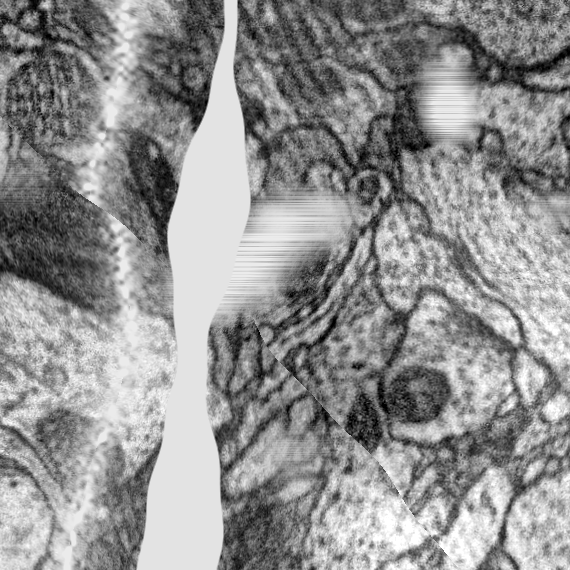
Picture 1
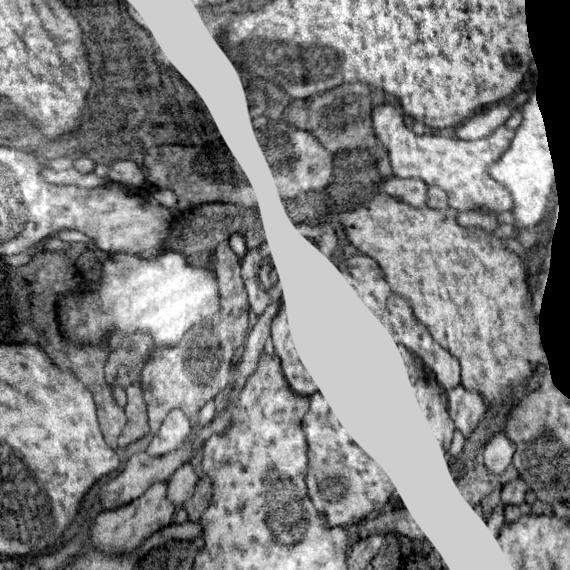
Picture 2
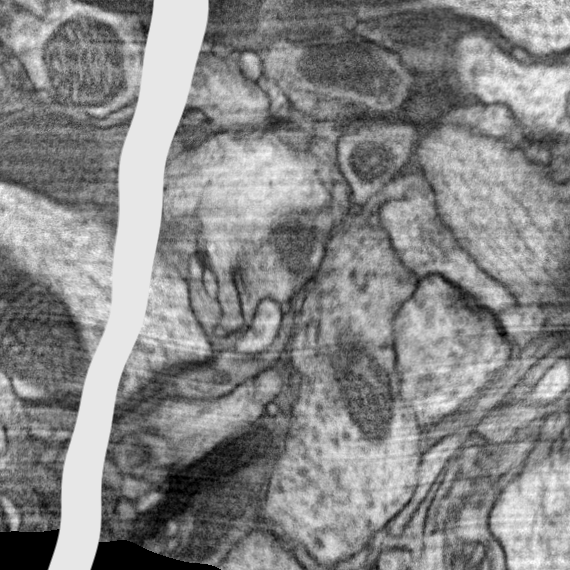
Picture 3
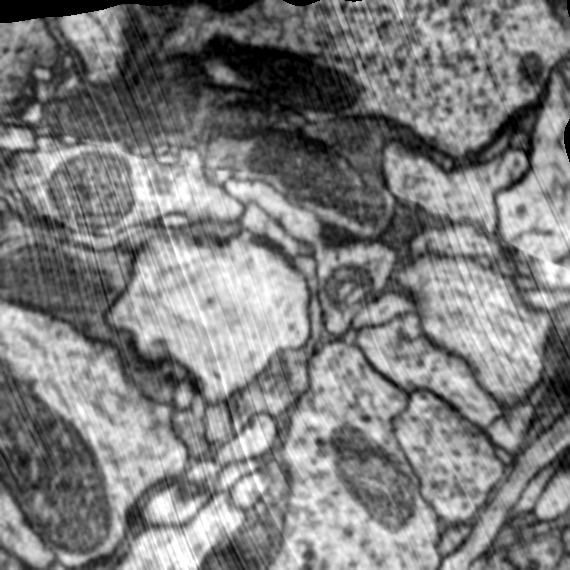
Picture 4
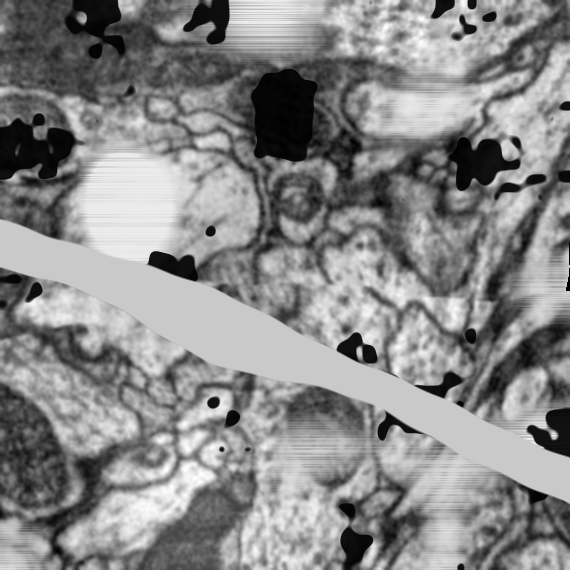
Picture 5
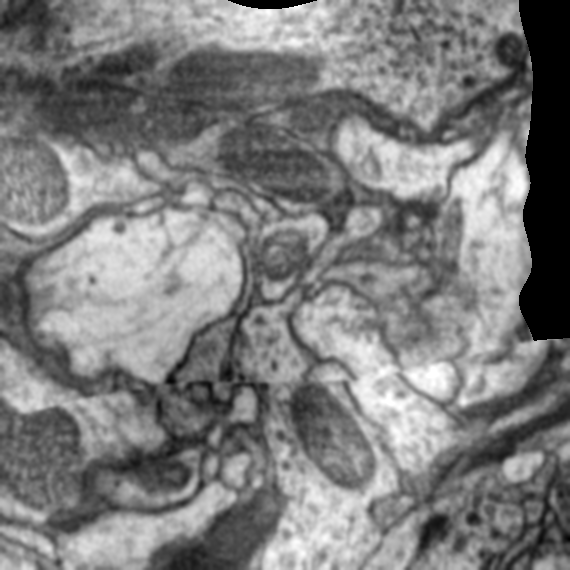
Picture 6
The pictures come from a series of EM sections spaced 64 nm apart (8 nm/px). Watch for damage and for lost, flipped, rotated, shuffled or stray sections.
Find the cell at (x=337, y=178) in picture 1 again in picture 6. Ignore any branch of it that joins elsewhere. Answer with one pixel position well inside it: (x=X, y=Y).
(x=195, y=193)

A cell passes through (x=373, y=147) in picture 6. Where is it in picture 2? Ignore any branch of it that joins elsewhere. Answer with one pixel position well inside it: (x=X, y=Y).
(x=459, y=168)

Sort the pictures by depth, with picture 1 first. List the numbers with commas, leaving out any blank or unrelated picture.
1, 2, 3, 4, 5, 6

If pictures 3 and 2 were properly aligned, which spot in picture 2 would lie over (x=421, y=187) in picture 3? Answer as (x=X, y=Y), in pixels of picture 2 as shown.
(x=366, y=264)

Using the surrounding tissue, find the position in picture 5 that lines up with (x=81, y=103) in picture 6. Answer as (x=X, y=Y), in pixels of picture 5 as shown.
(x=89, y=66)

